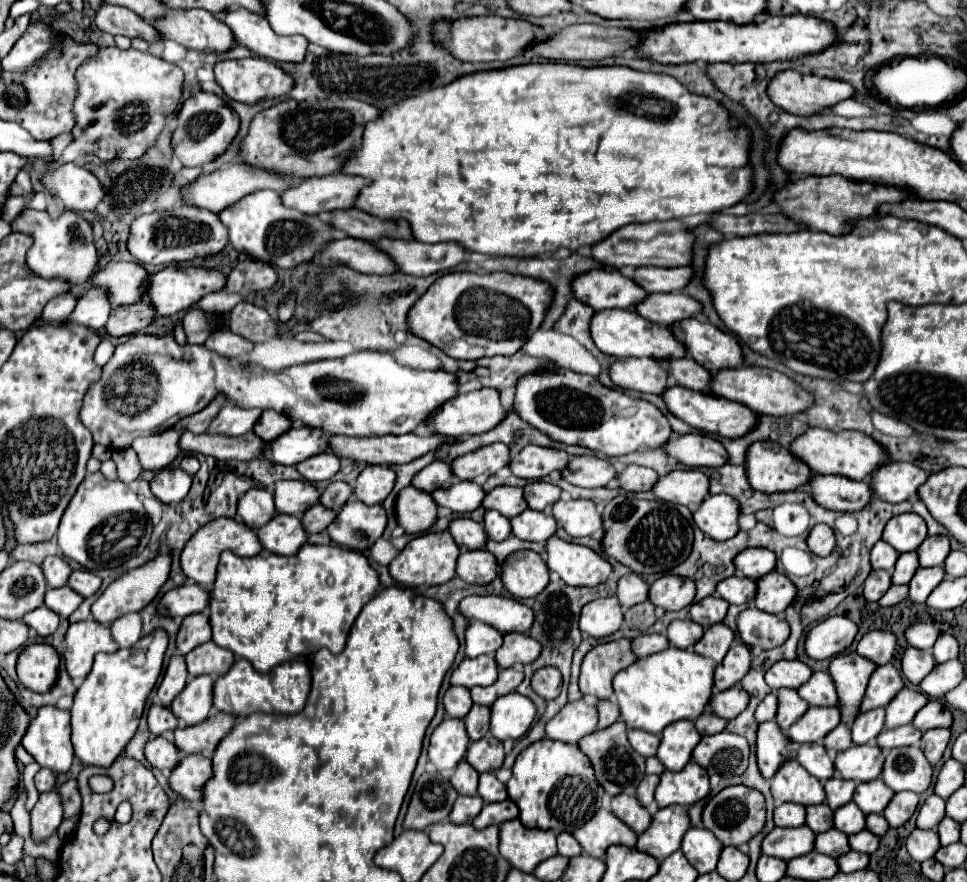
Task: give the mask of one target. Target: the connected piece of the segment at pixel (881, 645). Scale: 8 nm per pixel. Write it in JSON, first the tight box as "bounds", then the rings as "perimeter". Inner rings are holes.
{"bounds":[855,630,895,666],"perimeter":[[[881,630],[869,632],[859,640],[855,652],[879,666],[887,664],[895,652],[895,636],[891,632],[881,632]]]}

